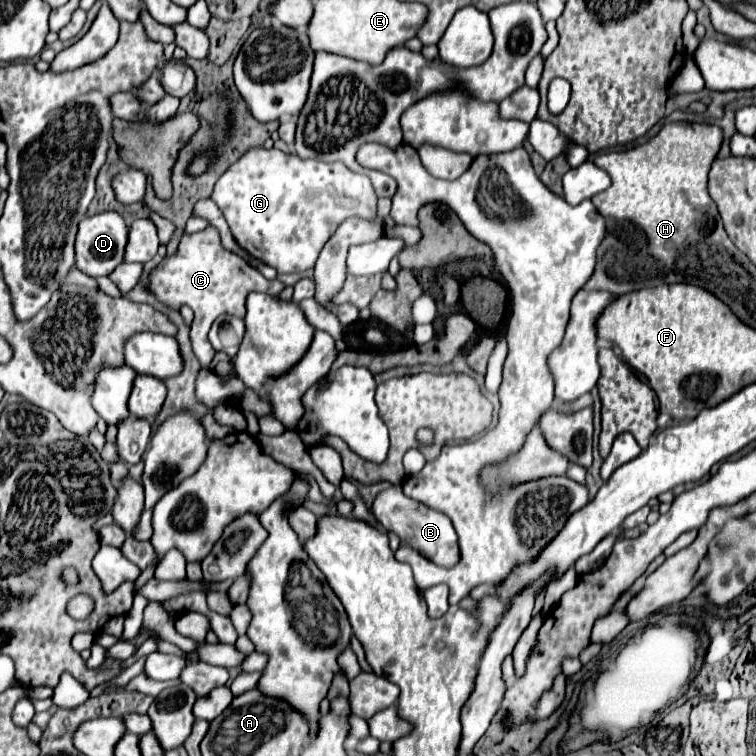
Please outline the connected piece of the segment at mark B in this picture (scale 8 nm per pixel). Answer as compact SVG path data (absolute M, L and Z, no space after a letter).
M390 486L388 490L380 492L374 500L372 514L378 520L378 524L400 538L400 544L406 544L410 548L416 548L422 556L426 556L430 562L442 568L452 568L460 560L460 548L458 548L458 536L444 512L434 510L418 500L410 500L404 496L400 486Z

